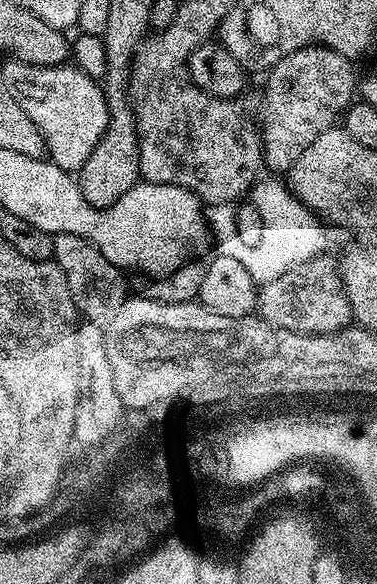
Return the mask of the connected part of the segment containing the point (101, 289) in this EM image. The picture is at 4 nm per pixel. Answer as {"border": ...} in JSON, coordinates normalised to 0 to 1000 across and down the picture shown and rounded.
{"border":[[[196,401],[141,402],[141,442],[178,473],[183,505],[218,539],[247,551],[289,555],[324,536],[337,498],[321,491],[324,464],[281,445],[228,408]]]}

